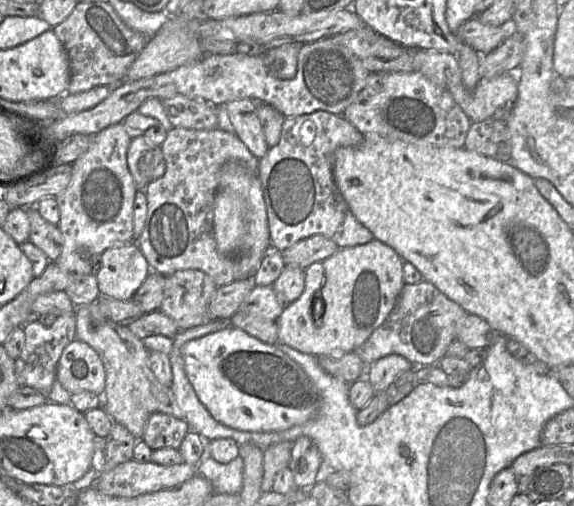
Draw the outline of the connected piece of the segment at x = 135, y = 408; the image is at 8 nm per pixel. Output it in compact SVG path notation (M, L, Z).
M98 301L76 307L76 339L85 342L99 355L106 372L105 411L114 423L123 425L137 440L141 440L147 421L155 412L184 418L176 398L167 387L160 383L150 369L148 351L142 340L127 326L114 324L104 318Z

